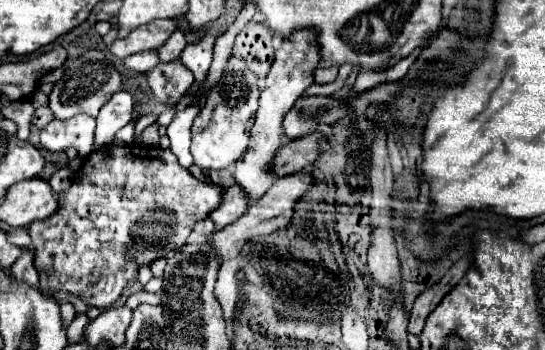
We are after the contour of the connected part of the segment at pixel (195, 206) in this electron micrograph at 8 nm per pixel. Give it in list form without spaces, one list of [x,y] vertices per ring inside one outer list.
[[[113,144],[95,150],[75,172],[73,186],[59,194],[59,210],[47,220],[29,226],[35,248],[35,268],[41,278],[45,276],[47,280],[43,294],[73,294],[89,306],[113,306],[127,282],[137,278],[137,270],[143,264],[151,264],[157,258],[165,258],[167,252],[181,248],[195,222],[207,218],[209,212],[221,204],[221,196],[223,190],[219,186],[197,182],[181,168],[171,150],[145,144]]]

